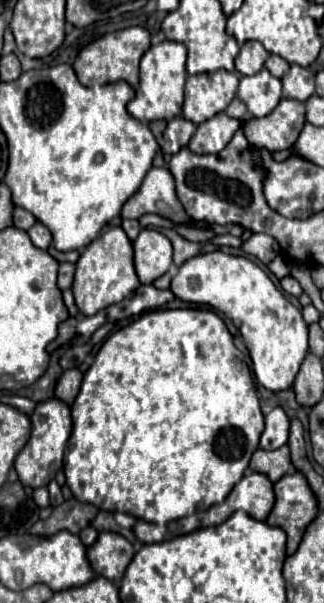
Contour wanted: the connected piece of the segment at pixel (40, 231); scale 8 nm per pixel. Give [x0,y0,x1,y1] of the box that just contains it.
[27,223,51,249]

